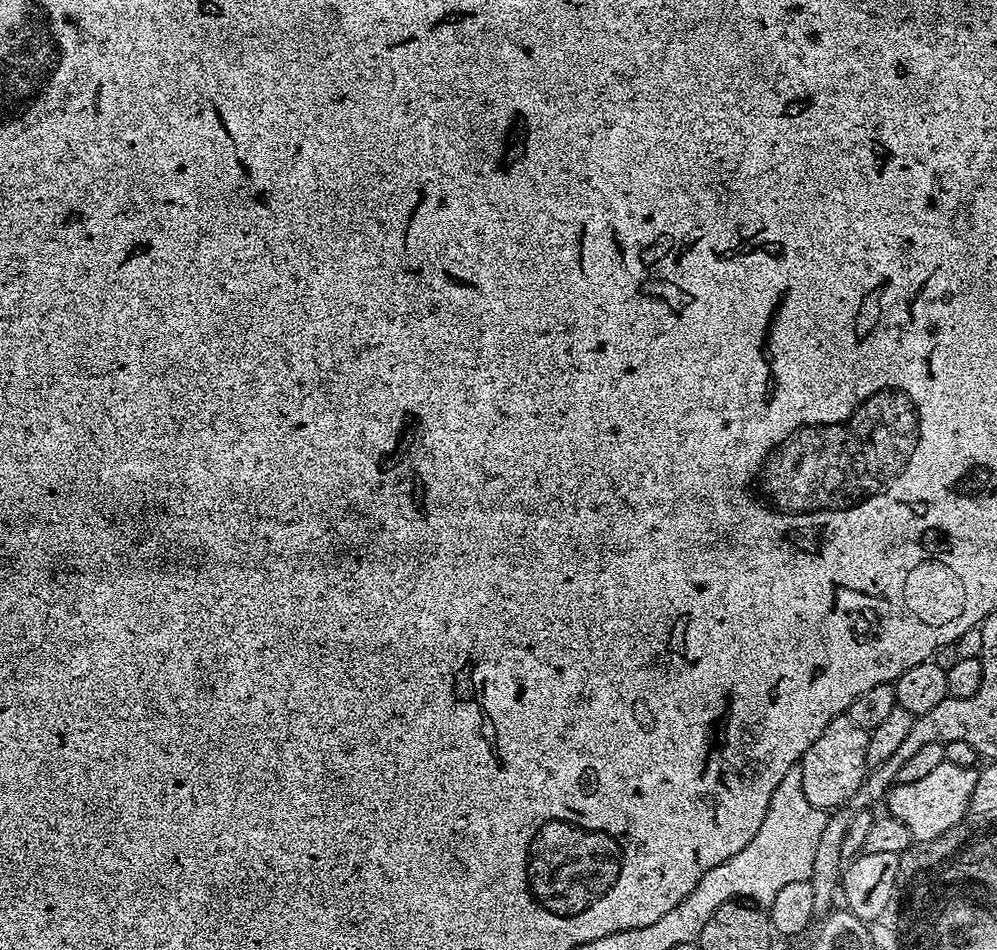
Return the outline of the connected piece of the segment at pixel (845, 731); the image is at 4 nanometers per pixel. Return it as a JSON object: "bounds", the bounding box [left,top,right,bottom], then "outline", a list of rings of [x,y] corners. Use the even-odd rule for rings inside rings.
{"bounds":[798,714,870,810],"outline":[[[847,714],[835,716],[814,738],[814,746],[806,750],[798,765],[802,774],[802,790],[810,801],[810,806],[818,806],[825,810],[835,810],[847,805],[848,799],[862,786],[870,769],[866,762],[866,742],[868,732],[862,726],[854,726]]]}

